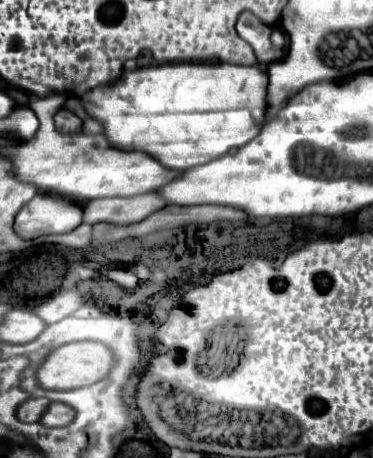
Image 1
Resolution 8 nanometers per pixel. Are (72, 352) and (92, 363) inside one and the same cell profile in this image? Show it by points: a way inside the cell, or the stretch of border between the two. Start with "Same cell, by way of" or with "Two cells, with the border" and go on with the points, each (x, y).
Same cell, by way of (93, 361)

